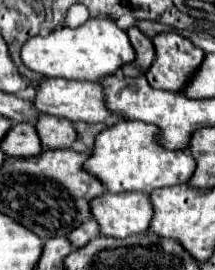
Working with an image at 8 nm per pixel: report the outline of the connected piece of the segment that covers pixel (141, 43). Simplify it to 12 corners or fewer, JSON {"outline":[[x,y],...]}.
{"outline":[[138,28],[126,34],[134,46],[134,62],[124,64],[124,76],[144,74],[154,60],[152,40]]}

